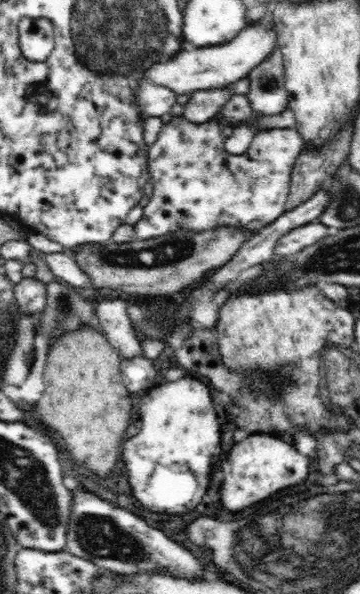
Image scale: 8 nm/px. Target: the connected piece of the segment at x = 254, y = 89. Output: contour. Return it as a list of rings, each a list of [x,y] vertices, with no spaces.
[[[277,47],[249,73],[249,98],[253,112],[271,116],[283,113],[288,105],[284,86],[284,63],[281,48]]]

